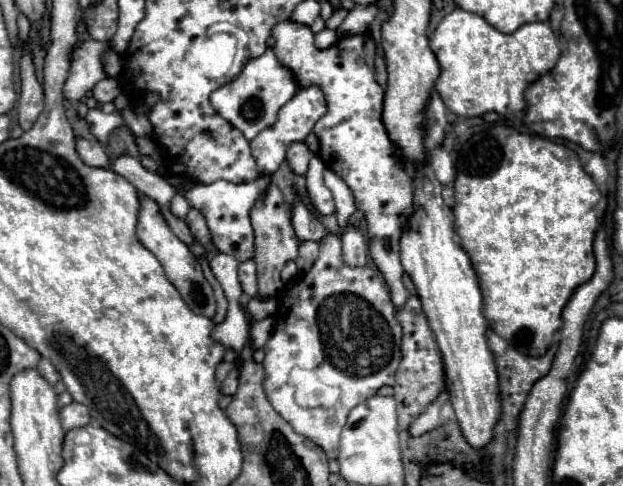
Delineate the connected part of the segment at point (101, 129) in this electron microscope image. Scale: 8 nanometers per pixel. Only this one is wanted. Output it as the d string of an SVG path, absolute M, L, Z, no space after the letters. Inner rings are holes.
M91 108L85 118L87 118L87 122L91 124L91 132L97 136L97 140L99 140L101 144L107 142L109 134L111 134L115 128L119 128L119 126L125 124L119 112L107 114L107 112L103 112L101 108Z

